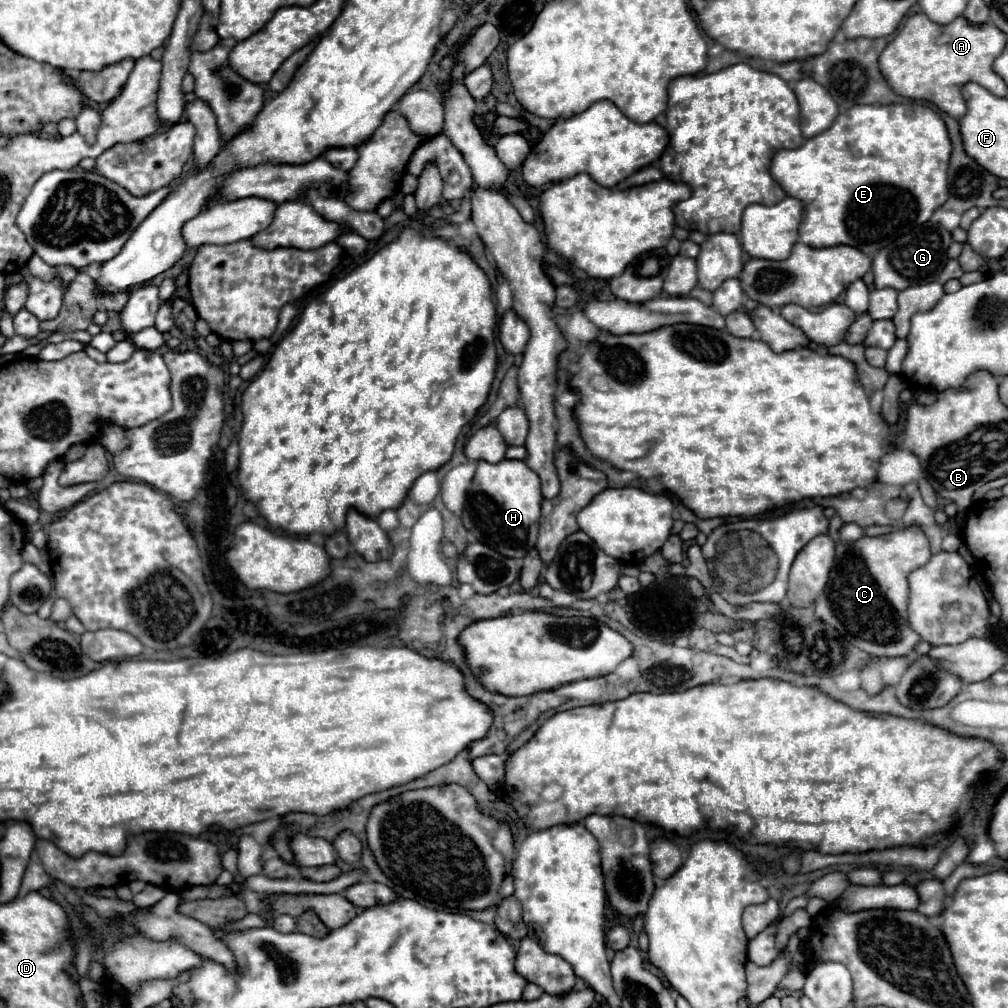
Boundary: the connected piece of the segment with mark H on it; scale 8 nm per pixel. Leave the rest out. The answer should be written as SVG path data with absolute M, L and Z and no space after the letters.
M502 460L498 464L478 462L466 500L466 526L478 542L488 544L502 556L524 558L538 540L542 500L540 478L522 460Z

